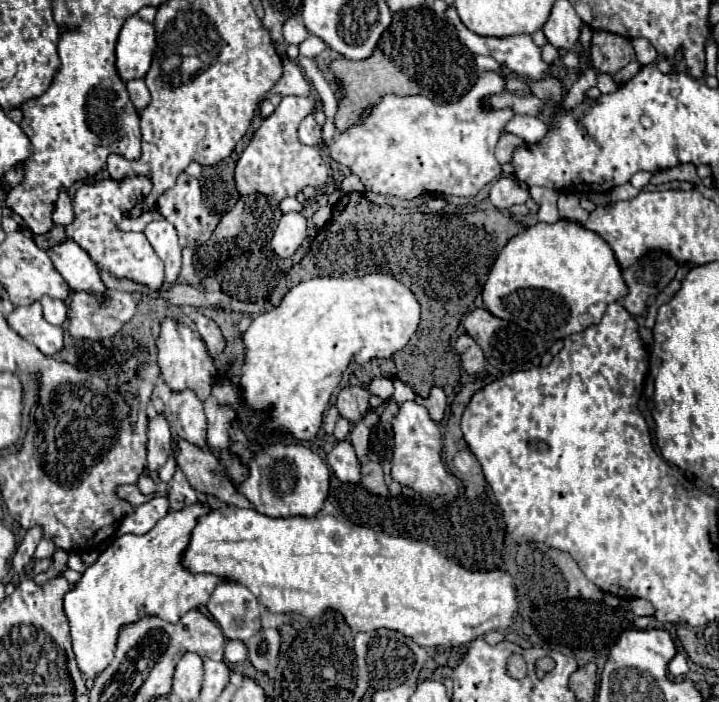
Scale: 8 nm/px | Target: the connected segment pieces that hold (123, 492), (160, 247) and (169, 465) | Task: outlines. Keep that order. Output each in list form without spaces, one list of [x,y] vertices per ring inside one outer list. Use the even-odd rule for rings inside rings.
[[[124,484],[124,486],[118,486],[118,488],[116,488],[116,494],[118,494],[118,498],[130,502],[134,508],[140,506],[140,504],[144,504],[146,500],[152,498],[152,496],[144,496],[144,494],[138,490],[136,484]]]
[[[166,218],[152,220],[144,230],[148,242],[156,250],[156,254],[166,264],[166,284],[174,284],[180,272],[180,246],[178,246],[178,234],[174,224],[170,224]]]
[[[174,446],[172,454],[170,454],[170,458],[168,458],[168,462],[166,462],[166,464],[162,466],[162,470],[158,472],[160,480],[162,480],[162,482],[166,482],[166,484],[168,484],[168,482],[172,480],[172,476],[174,476],[174,468],[176,468],[176,460],[174,460],[174,458],[176,458],[176,456],[178,456],[178,448]]]

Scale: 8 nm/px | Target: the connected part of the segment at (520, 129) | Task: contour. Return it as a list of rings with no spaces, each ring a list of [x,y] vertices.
[[[514,116],[508,122],[506,132],[516,134],[522,140],[534,144],[534,142],[540,142],[548,134],[548,126],[540,118],[536,118],[536,116]]]

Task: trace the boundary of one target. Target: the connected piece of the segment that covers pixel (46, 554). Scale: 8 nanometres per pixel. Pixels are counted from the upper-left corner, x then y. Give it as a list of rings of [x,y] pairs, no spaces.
[[[44,538],[44,540],[38,544],[38,548],[36,548],[36,552],[34,552],[34,558],[52,558],[52,552],[54,552],[54,542],[48,540],[48,538]]]

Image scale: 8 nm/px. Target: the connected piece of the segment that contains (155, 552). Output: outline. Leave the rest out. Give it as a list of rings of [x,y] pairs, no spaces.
[[[206,504],[186,506],[184,510],[168,512],[168,516],[164,516],[144,536],[124,534],[114,538],[64,596],[72,650],[78,668],[88,682],[92,682],[112,662],[122,626],[134,624],[146,616],[180,622],[186,612],[204,606],[216,584],[222,582],[222,578],[216,578],[214,574],[192,574],[180,566],[180,554],[188,546],[196,518],[208,510]]]

